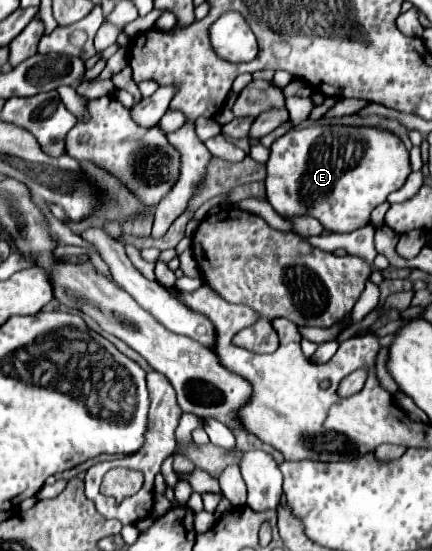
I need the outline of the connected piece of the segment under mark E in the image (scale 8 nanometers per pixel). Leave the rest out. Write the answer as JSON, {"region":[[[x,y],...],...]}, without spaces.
{"region":[[[319,124],[293,130],[273,142],[271,156],[267,162],[265,186],[267,186],[267,200],[277,210],[277,214],[281,216],[307,214],[317,218],[329,232],[349,234],[357,228],[367,226],[373,208],[383,204],[391,192],[399,190],[409,174],[411,174],[409,150],[389,130],[381,130],[377,126]]]}

